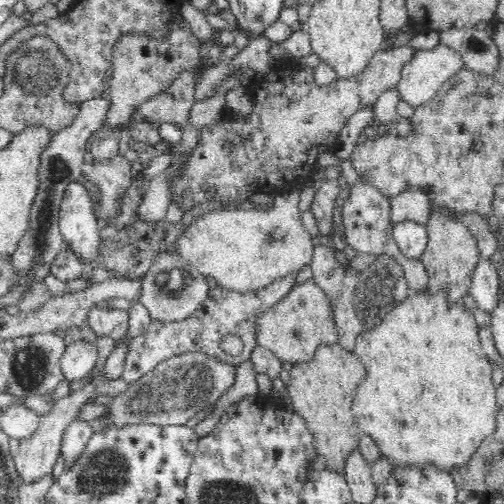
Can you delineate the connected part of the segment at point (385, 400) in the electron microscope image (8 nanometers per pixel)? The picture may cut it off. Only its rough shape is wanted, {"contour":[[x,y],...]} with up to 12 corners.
{"contour":[[406,293],[356,336],[352,413],[395,464],[496,431],[474,309]]}

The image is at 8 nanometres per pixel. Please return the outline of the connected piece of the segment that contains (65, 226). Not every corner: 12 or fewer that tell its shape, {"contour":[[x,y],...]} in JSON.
{"contour":[[68,180],[60,200],[63,239],[85,262],[98,248],[93,201]]}

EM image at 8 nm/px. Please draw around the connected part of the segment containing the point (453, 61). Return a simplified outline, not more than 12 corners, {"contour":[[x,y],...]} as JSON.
{"contour":[[440,42],[413,50],[397,94],[413,107],[429,101],[462,66]]}

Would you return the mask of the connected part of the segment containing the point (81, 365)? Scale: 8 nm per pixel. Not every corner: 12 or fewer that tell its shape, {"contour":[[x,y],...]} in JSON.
{"contour":[[76,340],[61,358],[68,381],[95,372],[98,344]]}

